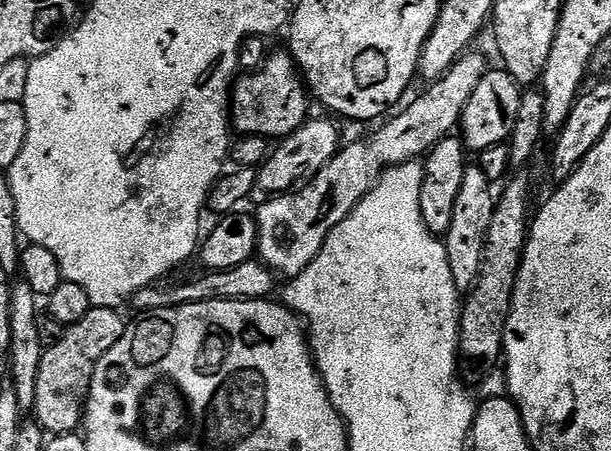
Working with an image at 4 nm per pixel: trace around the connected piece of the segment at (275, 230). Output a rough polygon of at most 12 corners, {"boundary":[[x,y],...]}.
{"boundary":[[459,60],[306,186],[257,206],[256,253],[298,278],[386,170],[459,128],[484,69]]}

